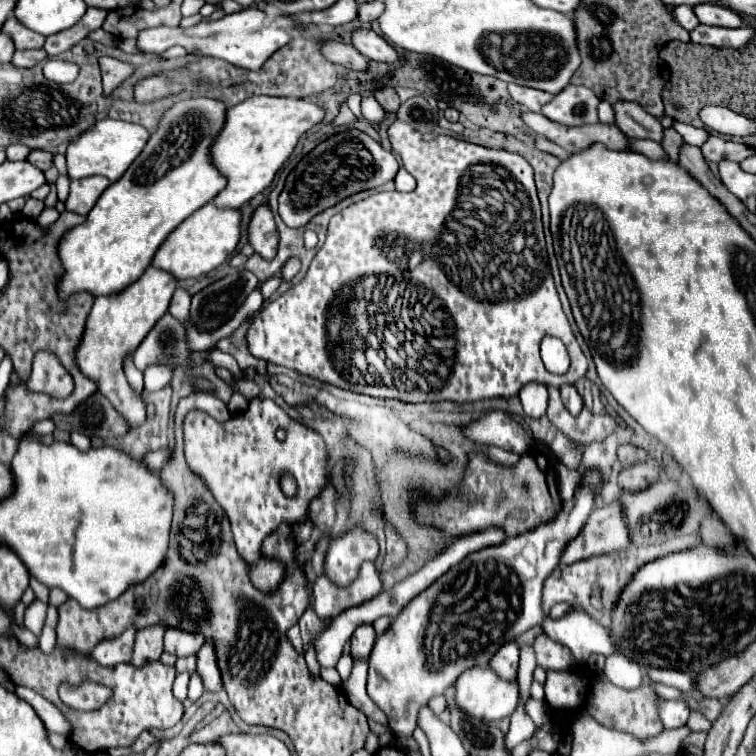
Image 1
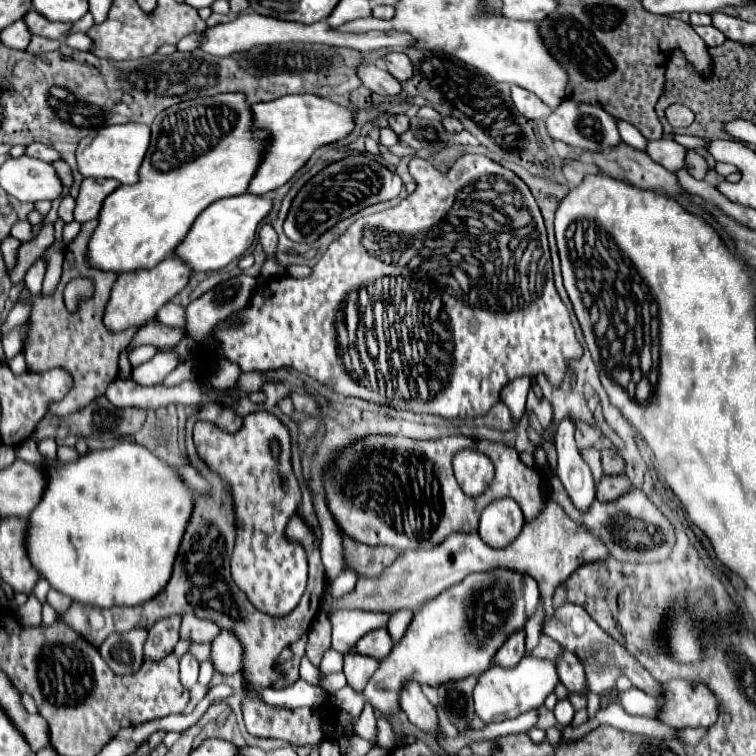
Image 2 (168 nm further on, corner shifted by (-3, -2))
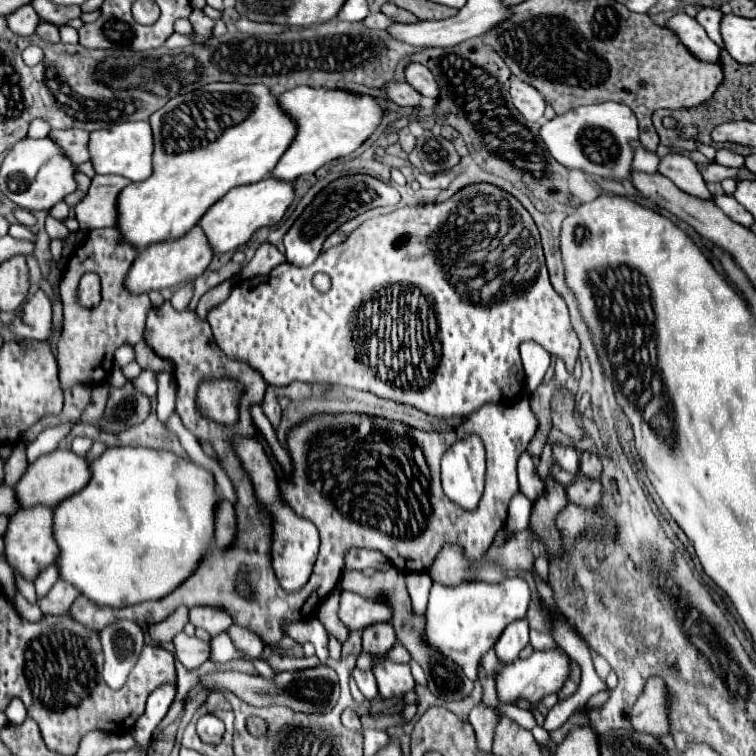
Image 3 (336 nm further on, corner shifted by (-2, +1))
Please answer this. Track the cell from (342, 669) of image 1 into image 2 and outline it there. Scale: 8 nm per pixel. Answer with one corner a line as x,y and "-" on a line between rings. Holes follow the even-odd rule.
327,650
323,660
321,660
321,672
333,674
333,672
343,672
343,654
335,650

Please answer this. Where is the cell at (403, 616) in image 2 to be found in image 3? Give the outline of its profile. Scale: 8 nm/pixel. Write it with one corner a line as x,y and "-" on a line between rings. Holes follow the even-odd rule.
408,573
406,588
412,601
414,612
421,614
426,611
432,580
426,573

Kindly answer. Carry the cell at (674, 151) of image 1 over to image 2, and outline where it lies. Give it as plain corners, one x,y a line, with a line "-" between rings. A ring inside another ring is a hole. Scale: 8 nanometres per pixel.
687,148
687,156
685,156
685,166
689,170
689,174
697,180
703,180
705,178
705,172
707,172
707,164
703,160
703,156
699,156
693,148

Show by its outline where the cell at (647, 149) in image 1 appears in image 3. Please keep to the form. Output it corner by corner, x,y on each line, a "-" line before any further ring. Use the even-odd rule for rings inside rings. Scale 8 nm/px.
720,195
720,197
714,197
714,203
736,223
744,225
744,227
750,227
752,225
752,215
748,215
744,211
744,207
740,207
740,203
736,203
734,197
728,197
728,195

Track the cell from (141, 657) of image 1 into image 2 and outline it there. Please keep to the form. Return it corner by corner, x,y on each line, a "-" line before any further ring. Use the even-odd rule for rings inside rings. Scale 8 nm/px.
181,616
163,618
149,628
149,638
145,642
145,658
147,660
163,660
167,654
173,652
175,644
179,642
179,624

